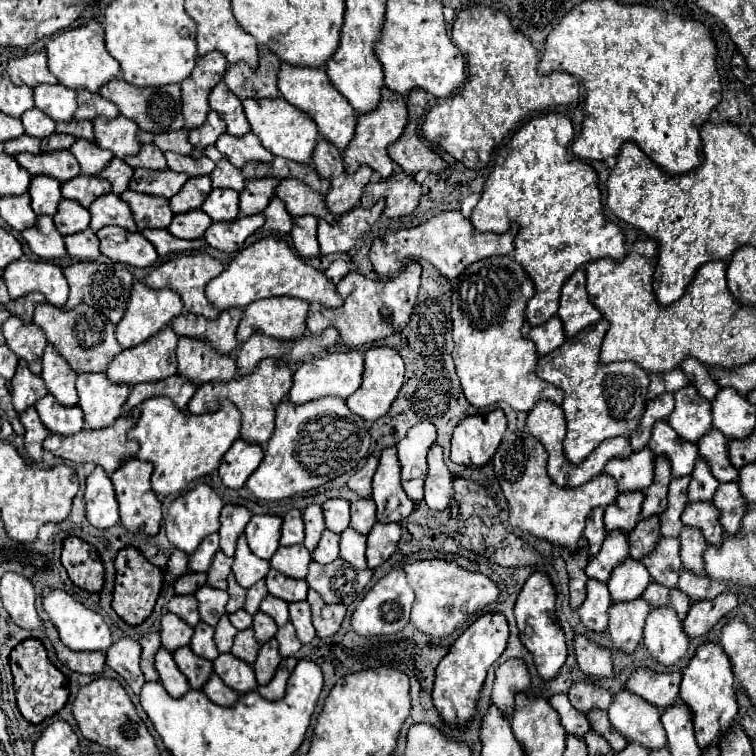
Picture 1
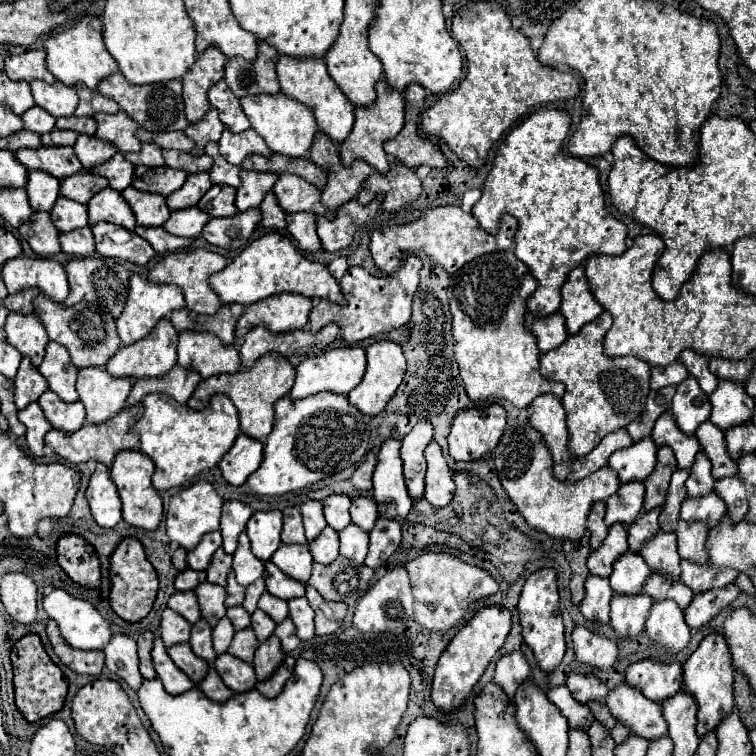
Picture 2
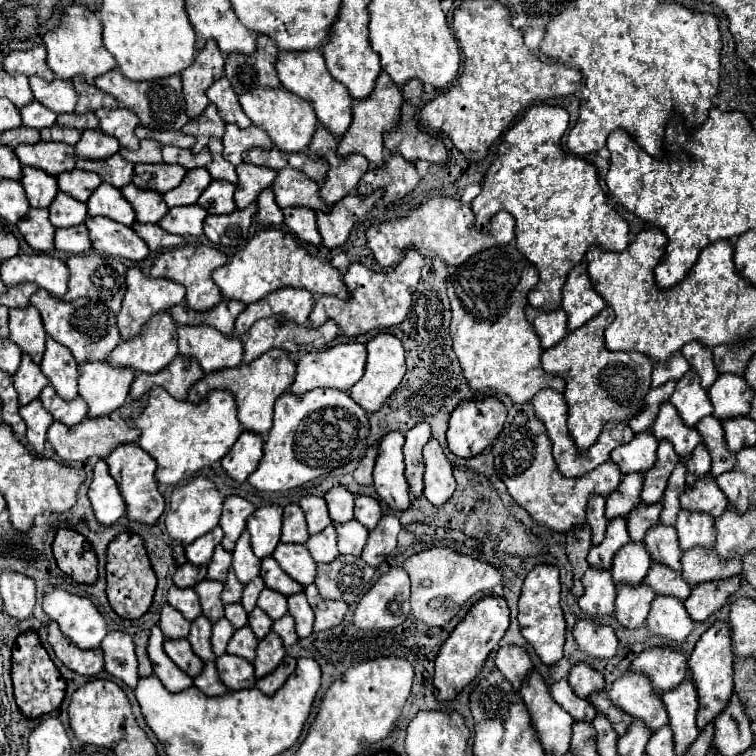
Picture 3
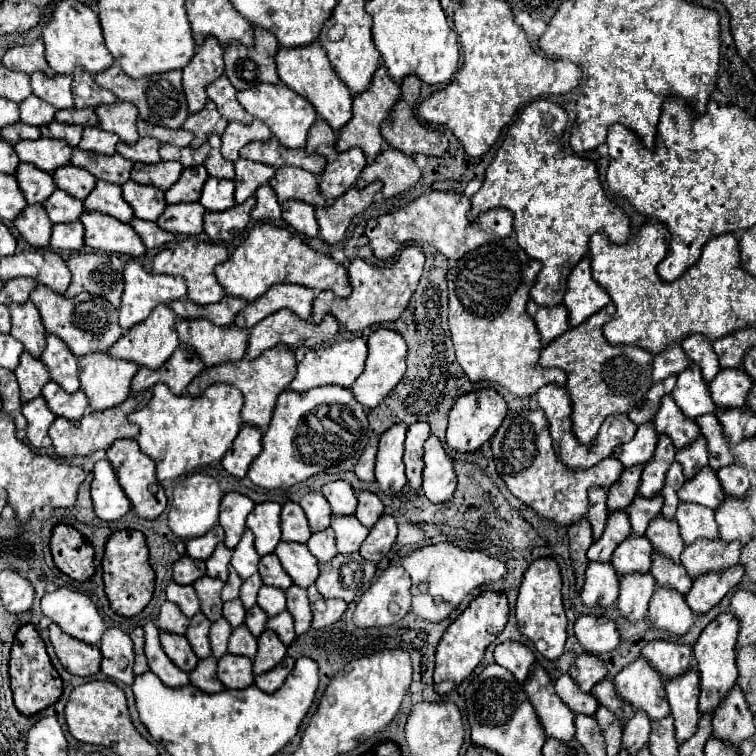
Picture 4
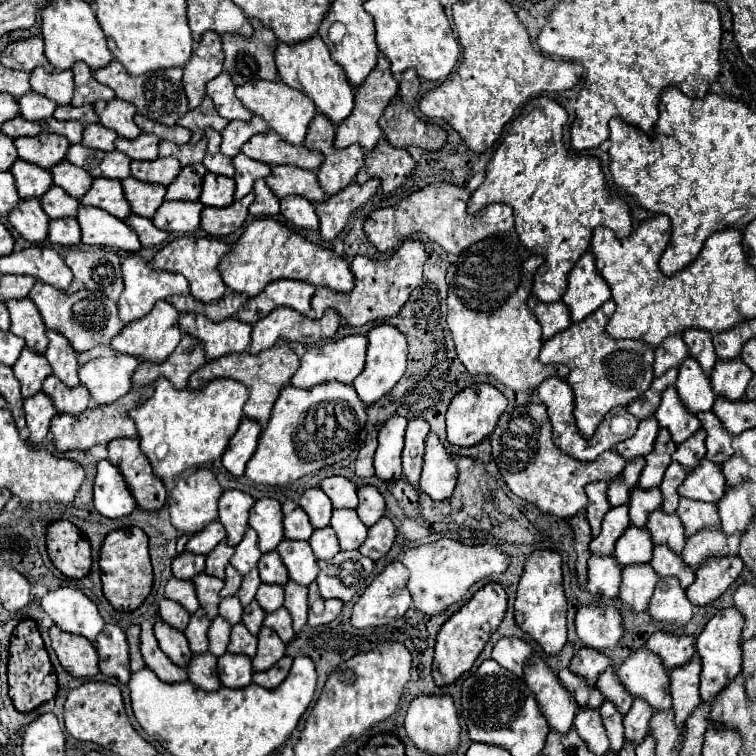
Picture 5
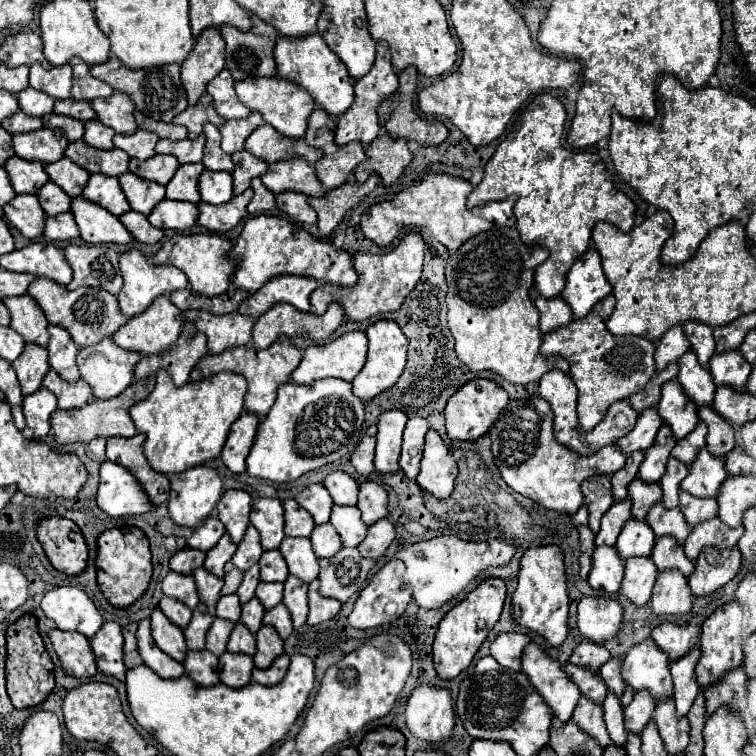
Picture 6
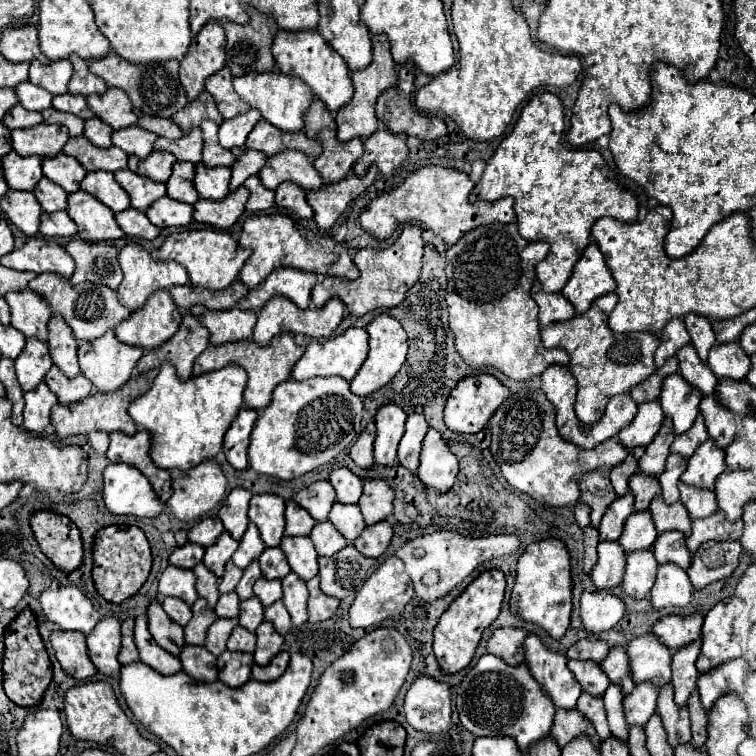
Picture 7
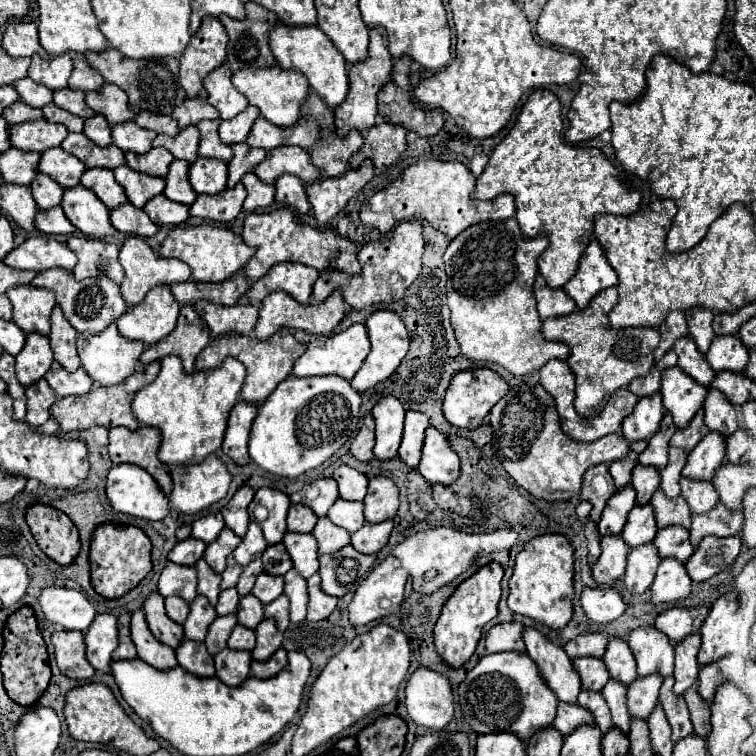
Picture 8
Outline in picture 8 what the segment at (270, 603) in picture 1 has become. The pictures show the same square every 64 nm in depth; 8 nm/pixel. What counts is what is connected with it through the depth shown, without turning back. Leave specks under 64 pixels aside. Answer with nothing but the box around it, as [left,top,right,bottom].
[252,572,284,604]

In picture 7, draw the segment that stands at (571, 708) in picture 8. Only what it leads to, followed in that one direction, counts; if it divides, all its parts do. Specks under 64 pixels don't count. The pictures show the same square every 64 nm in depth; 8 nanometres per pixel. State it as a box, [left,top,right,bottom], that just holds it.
[550,708,600,748]

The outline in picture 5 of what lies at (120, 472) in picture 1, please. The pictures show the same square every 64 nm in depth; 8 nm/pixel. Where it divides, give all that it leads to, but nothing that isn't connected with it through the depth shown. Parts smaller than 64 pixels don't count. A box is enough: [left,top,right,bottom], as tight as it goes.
[108,438,166,510]

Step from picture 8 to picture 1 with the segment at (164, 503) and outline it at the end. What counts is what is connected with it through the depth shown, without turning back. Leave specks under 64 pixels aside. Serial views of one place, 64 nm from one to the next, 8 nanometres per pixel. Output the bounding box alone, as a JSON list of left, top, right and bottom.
[84,466,120,530]

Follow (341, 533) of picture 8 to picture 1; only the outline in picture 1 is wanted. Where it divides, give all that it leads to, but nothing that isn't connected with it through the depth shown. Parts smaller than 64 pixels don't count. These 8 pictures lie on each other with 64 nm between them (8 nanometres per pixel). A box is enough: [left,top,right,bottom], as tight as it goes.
[312,530,340,564]

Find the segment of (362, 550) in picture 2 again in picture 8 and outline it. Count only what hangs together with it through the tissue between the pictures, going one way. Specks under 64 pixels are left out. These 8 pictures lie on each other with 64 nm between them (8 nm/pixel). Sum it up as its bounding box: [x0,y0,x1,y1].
[328,498,364,532]

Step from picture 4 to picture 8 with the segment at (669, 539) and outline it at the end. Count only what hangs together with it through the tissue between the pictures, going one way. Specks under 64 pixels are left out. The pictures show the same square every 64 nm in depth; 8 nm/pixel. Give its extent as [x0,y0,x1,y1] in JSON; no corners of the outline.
[650,488,690,528]

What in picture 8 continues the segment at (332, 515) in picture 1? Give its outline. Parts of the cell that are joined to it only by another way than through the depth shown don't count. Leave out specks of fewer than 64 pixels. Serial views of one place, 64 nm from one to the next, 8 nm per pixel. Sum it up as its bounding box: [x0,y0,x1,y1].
[332,464,368,500]

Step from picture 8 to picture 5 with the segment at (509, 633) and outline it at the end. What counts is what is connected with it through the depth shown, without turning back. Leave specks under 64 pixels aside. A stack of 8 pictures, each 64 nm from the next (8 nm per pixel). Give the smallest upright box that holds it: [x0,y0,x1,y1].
[492,636,532,676]

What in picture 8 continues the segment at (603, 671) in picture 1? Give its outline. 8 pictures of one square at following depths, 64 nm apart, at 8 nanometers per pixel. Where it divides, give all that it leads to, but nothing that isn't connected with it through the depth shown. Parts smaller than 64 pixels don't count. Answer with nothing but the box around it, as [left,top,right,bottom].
[580,586,626,624]

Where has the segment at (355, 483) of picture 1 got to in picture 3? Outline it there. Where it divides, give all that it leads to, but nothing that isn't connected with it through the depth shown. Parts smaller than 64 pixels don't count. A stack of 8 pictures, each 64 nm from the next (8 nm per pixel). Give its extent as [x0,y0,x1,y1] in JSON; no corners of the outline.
[354,446,376,486]

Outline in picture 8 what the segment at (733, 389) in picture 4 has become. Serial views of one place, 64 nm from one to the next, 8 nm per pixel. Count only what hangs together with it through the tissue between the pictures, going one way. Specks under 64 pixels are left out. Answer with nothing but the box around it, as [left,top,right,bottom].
[706,334,748,372]

